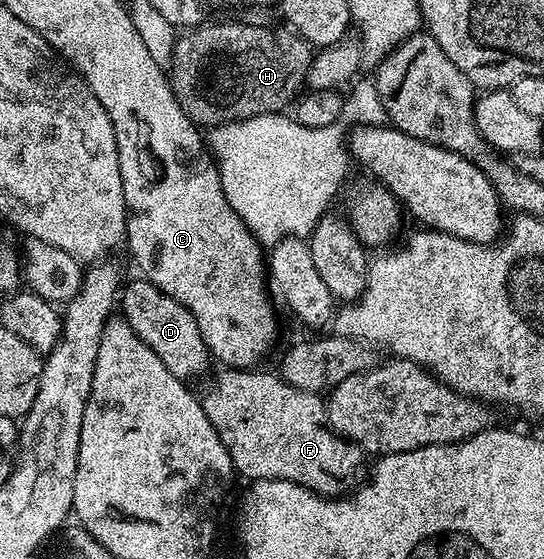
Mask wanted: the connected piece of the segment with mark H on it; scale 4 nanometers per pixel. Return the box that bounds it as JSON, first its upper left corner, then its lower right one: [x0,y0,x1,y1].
[173,21,315,126]

